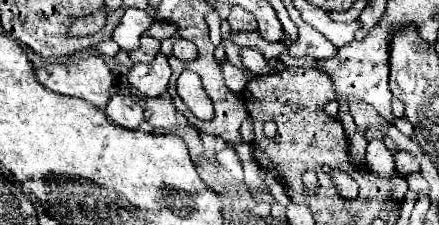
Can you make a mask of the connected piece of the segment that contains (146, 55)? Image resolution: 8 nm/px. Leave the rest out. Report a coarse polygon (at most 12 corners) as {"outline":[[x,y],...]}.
{"outline":[[141,37],[141,47],[131,51],[133,63],[149,63],[159,53],[161,41]]}

